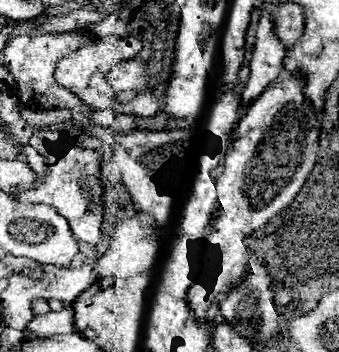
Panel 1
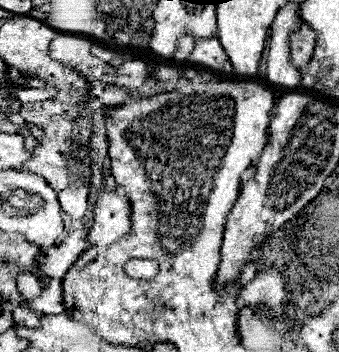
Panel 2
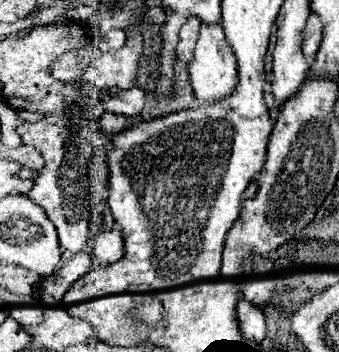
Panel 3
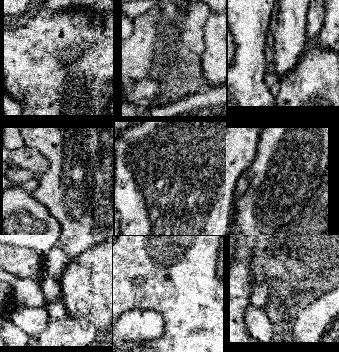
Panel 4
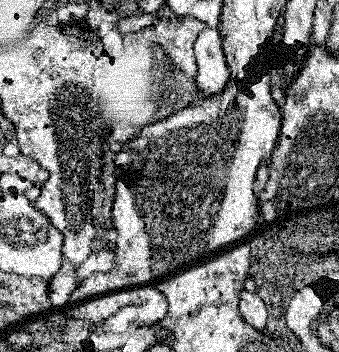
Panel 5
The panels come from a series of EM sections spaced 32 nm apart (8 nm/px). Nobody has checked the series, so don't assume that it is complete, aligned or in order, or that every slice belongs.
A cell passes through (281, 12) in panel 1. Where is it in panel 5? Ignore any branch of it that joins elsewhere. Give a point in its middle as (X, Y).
(323, 12)

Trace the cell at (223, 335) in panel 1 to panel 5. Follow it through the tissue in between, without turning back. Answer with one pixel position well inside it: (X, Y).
(254, 311)

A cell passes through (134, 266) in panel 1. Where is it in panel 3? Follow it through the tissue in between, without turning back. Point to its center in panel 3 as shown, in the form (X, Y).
(107, 250)

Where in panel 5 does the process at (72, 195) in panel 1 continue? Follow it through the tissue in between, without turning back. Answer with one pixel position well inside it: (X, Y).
(60, 90)

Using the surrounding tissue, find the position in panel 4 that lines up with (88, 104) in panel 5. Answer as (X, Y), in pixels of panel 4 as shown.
(92, 84)

